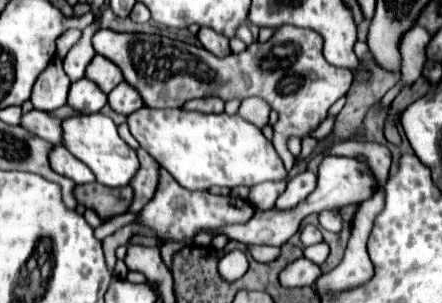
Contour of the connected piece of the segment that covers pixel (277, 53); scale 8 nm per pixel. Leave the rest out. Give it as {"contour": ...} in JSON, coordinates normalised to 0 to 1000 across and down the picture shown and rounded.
{"contour":[[[661,83],[633,89],[602,142],[570,142],[552,175],[489,188],[462,155],[425,149],[362,116],[294,116],[258,102],[222,102],[208,122],[213,168],[235,182],[271,221],[281,267],[299,281],[330,353],[380,360],[416,353],[416,340],[457,320],[520,327],[597,327],[624,373],[629,406],[618,416],[618,482],[647,564],[667,541],[667,518],[649,488],[652,452],[692,452],[733,393],[742,360],[774,327],[796,281],[796,234],[751,221],[729,182],[729,122],[706,96],[674,96]]]}

